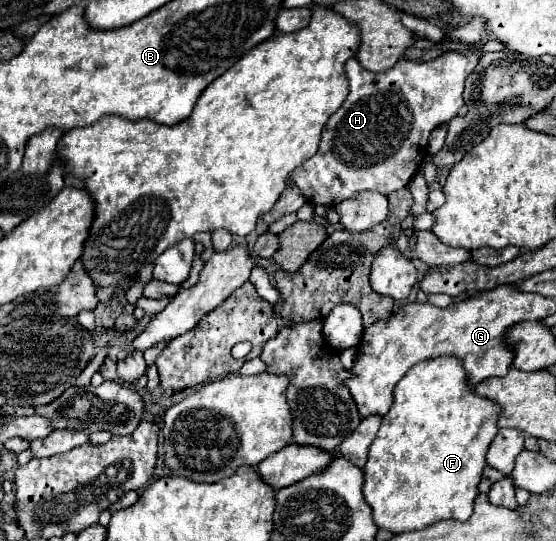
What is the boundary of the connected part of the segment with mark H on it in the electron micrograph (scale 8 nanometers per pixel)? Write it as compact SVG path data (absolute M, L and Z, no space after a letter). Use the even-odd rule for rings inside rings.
M446 52L430 62L412 62L402 58L390 70L370 72L362 68L356 58L350 58L344 66L350 86L348 96L344 104L328 118L334 120L336 126L326 126L322 130L318 152L292 172L292 180L304 198L314 206L324 204L332 208L364 190L376 190L388 196L390 192L404 188L428 156L430 132L440 124L448 124L464 106L464 80L470 76L476 64L478 56L474 54Z

